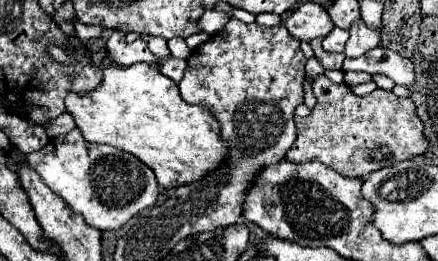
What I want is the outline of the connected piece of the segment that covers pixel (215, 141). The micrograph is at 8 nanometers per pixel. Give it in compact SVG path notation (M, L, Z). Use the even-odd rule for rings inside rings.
M135 63L127 69L105 67L103 83L91 95L67 95L67 113L73 115L79 131L91 143L105 143L123 149L137 159L141 159L149 169L153 169L161 189L175 189L205 179L215 173L227 161L229 147L221 139L221 125L211 115L207 107L185 103L179 95L177 83L153 69L149 63Z

